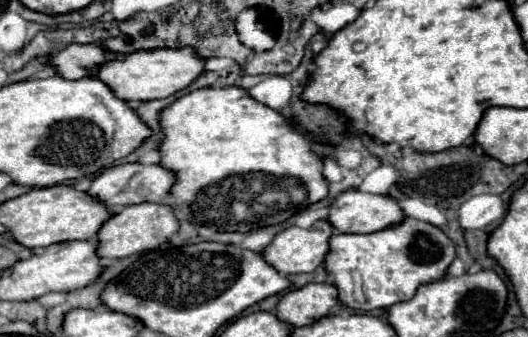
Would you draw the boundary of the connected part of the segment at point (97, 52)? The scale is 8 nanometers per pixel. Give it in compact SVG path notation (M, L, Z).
M68 45L50 57L50 65L64 79L92 77L106 61L110 57L102 45Z

